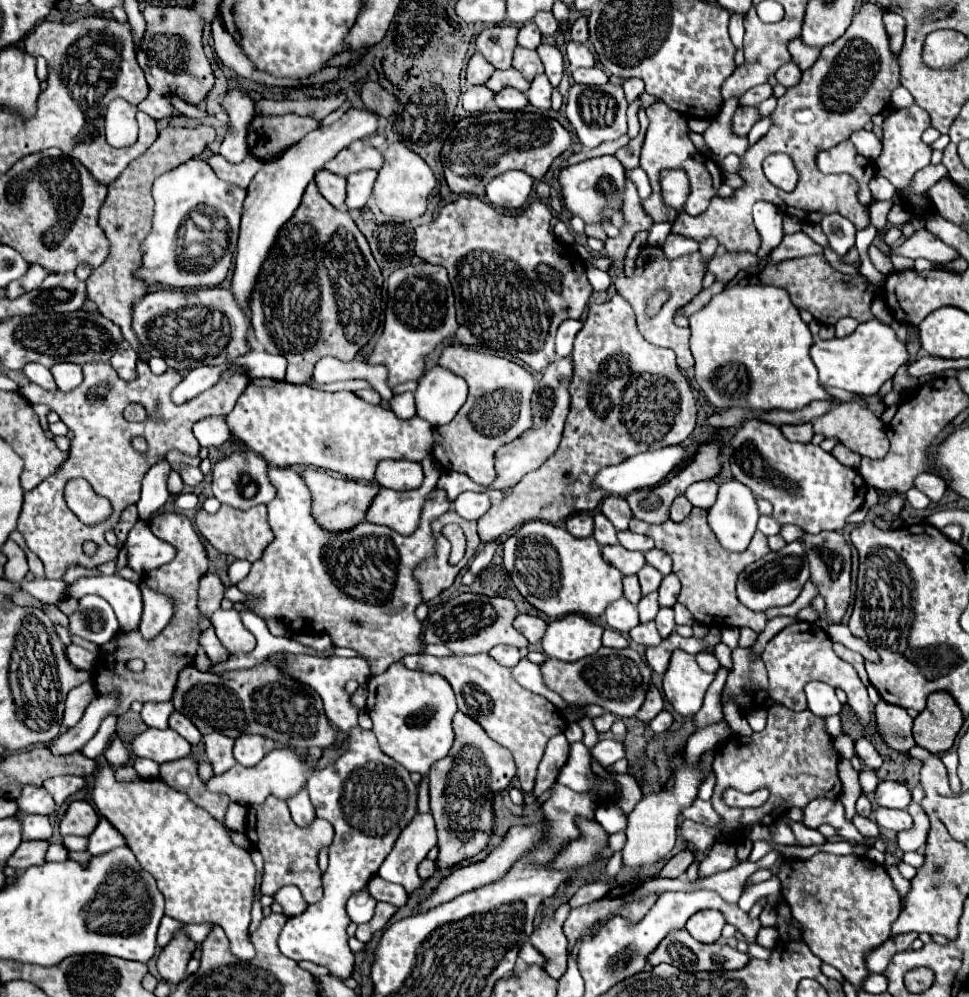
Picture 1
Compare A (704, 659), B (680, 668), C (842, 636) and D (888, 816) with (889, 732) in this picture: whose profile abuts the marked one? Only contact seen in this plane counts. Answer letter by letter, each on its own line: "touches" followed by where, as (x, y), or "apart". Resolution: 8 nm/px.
A: apart
B: apart
C: apart
D: apart

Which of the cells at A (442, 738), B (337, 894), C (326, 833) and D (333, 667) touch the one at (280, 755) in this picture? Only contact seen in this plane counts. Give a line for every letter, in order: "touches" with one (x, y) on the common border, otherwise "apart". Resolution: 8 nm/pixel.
A: apart
B: touches (309, 776)
C: touches (266, 799)
D: apart

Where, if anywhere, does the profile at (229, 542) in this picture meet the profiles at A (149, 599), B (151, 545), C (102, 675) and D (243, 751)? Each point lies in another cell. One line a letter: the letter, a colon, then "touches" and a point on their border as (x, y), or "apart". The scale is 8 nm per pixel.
A: apart
B: apart
C: touches (198, 532)
D: apart

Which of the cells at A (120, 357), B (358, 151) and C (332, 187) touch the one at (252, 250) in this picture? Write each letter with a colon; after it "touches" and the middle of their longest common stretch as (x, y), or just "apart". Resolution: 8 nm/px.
A: apart
B: touches (342, 149)
C: touches (316, 171)

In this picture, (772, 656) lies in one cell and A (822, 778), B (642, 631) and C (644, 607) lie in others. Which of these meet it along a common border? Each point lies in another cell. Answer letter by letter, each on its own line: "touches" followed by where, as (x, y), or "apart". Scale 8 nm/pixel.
A: touches (791, 708)
B: apart
C: apart

